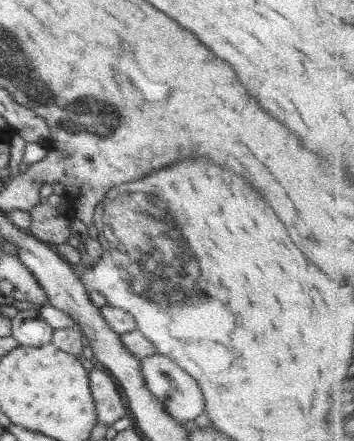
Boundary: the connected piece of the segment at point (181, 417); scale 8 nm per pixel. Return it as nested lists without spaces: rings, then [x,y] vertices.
[[[158,352],[140,359],[140,372],[144,378],[147,389],[154,395],[158,401],[162,402],[164,408],[174,417],[179,424],[186,424],[189,420],[198,418],[201,412],[205,412],[205,398],[201,393],[198,383],[192,378],[178,363],[175,363],[171,358],[164,356]]]

